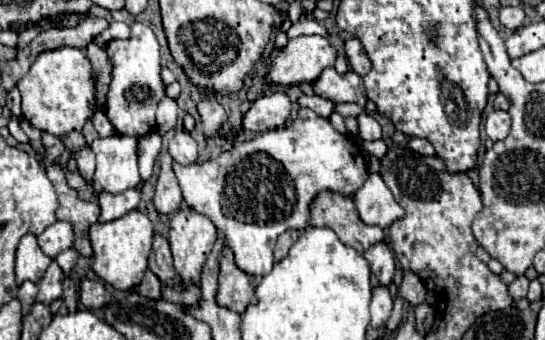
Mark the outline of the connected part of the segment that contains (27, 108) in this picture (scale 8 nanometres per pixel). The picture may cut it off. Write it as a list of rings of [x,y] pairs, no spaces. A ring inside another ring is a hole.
[[[63,46],[59,50],[47,50],[39,54],[29,74],[17,82],[17,88],[21,92],[23,118],[29,120],[31,126],[35,126],[37,130],[57,136],[75,158],[83,156],[83,162],[77,162],[77,170],[87,182],[91,182],[91,174],[95,172],[95,162],[93,162],[95,158],[91,156],[91,148],[87,146],[81,130],[85,122],[93,116],[95,84],[97,84],[97,76],[87,58],[87,48],[79,50],[71,46]]]

